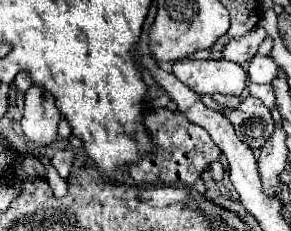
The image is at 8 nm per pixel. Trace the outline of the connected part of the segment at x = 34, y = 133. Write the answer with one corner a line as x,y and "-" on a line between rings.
32,85
24,93
26,105
24,105
24,119
22,129
30,137
30,141
38,145
50,145
58,137
58,123
60,123
60,111
54,103
54,97
42,91
38,85

